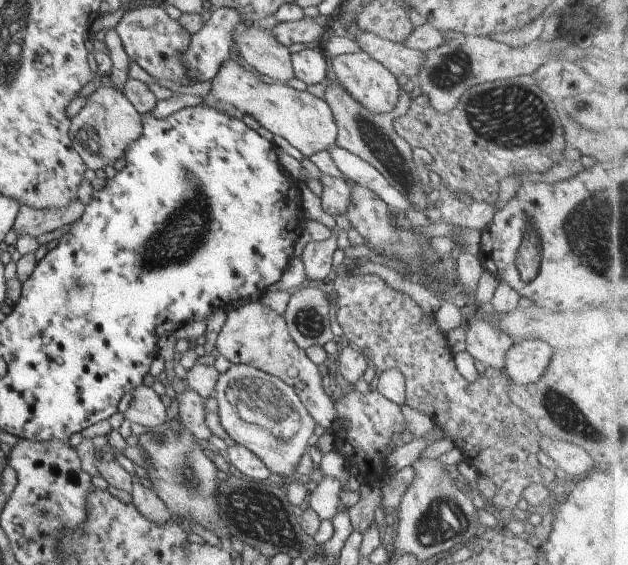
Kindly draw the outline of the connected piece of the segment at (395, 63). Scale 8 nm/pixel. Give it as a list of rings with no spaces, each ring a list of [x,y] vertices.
[[[357,32],[354,41],[364,53],[386,67],[396,77],[404,74],[408,79],[415,81],[417,69],[424,59],[423,52],[411,50],[398,41],[368,32]]]

